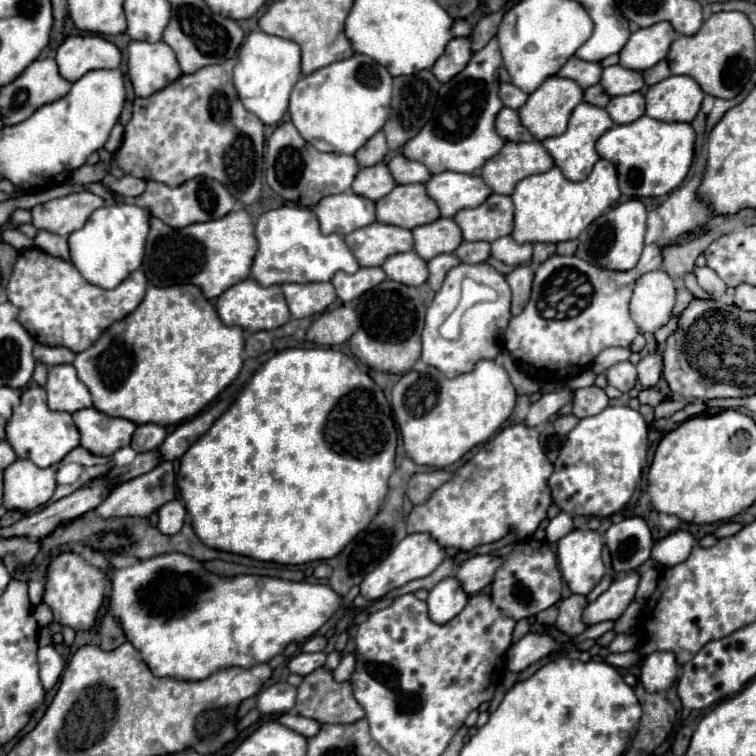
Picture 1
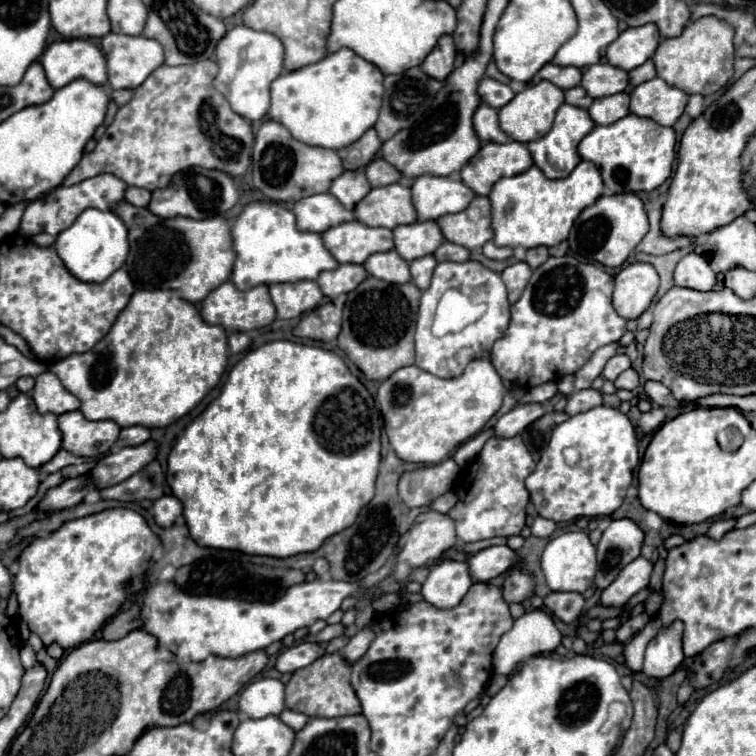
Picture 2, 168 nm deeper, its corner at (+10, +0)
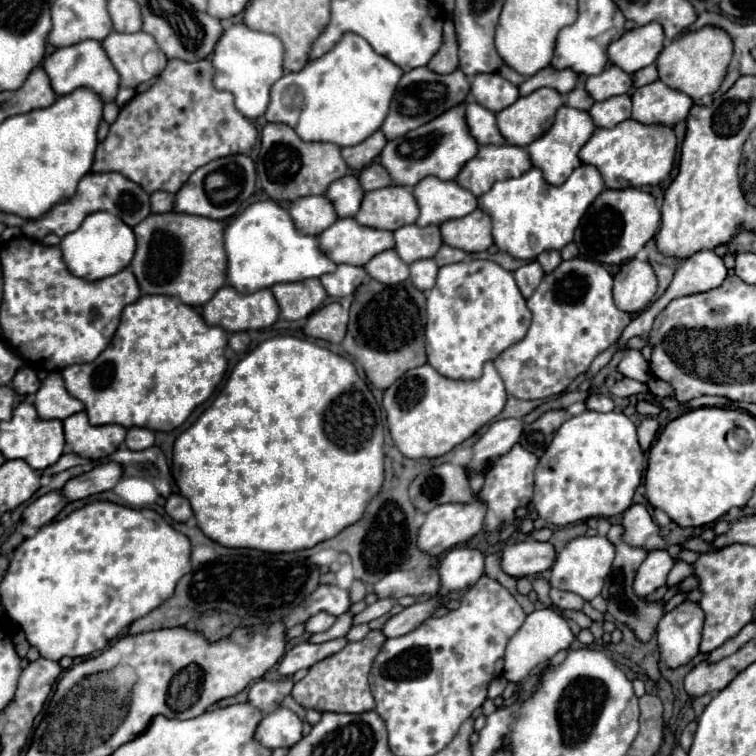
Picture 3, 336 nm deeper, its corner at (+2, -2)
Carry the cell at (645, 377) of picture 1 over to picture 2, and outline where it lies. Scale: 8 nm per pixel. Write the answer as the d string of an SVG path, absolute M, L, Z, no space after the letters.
M628 369L628 371L624 371L622 375L618 375L618 379L614 381L614 387L616 389L636 389L640 385L640 377L638 377L638 373L634 371L634 369Z

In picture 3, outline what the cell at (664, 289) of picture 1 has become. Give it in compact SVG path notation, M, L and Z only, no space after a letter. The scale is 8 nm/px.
M630 259L614 275L614 303L626 313L644 311L656 295L656 275L648 261Z

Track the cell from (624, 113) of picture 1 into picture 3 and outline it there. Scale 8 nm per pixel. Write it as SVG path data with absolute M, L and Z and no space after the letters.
M618 95L594 103L588 113L594 119L596 127L616 127L616 123L622 123L624 119L630 117L630 109L632 109L630 95Z

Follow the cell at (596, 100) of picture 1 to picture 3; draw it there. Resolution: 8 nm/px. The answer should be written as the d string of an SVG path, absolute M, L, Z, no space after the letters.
M582 87L582 89L572 89L568 95L566 95L566 105L574 107L574 109L582 109L582 111L590 111L594 99L588 95L588 91Z

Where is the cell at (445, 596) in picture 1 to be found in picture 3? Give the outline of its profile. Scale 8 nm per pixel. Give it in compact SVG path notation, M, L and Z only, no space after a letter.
M454 547L440 563L440 595L450 595L472 587L484 575L484 557L476 549Z

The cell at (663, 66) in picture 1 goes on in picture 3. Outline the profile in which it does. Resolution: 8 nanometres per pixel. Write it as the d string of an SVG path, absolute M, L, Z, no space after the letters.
M648 65L648 67L640 69L640 71L636 71L636 73L632 75L632 79L634 79L634 87L644 87L644 85L648 85L648 83L654 83L654 81L658 79L656 65Z

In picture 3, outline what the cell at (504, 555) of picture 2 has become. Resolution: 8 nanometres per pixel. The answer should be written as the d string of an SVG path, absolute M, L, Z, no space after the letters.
M522 541L508 545L500 555L500 567L504 573L512 577L536 575L552 567L556 551L550 543L538 541Z

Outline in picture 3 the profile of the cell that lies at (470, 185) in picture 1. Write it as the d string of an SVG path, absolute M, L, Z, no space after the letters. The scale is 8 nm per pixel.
M426 177L414 187L414 197L420 207L416 225L442 225L448 219L458 219L476 209L476 197L464 191L456 181Z

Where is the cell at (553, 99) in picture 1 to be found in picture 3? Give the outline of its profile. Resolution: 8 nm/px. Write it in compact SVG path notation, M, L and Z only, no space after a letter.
M542 87L502 109L496 115L498 129L508 143L526 147L528 143L544 135L548 127L552 127L552 119L562 105L564 101L558 91Z

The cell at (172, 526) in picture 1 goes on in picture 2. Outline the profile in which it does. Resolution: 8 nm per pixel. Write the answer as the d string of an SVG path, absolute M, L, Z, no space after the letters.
M164 495L154 501L152 511L154 511L154 519L160 527L170 527L176 521L176 517L182 513L182 505L174 495Z

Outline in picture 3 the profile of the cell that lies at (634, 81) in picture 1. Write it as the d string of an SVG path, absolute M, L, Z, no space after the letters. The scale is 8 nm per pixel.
M610 65L600 75L590 75L586 79L586 91L594 101L604 101L614 95L624 95L632 89L632 77L616 65Z

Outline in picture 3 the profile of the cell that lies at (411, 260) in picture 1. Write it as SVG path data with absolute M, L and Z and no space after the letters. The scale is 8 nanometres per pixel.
M394 249L378 253L364 265L364 269L372 279L376 279L380 283L402 283L402 281L410 279L408 265L396 255Z

